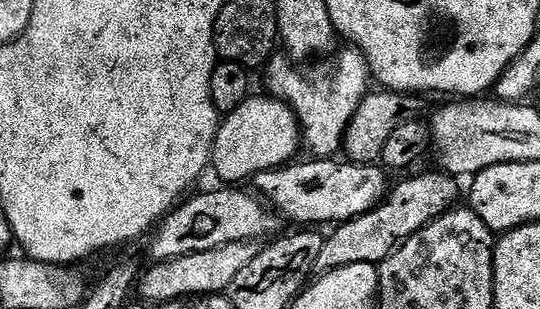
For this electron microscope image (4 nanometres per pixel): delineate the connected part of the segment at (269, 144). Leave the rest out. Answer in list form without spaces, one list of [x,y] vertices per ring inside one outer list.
[[[271,95],[251,96],[244,105],[223,118],[214,139],[211,168],[225,184],[249,180],[252,176],[289,164],[301,146],[301,127],[295,113],[286,103]]]

